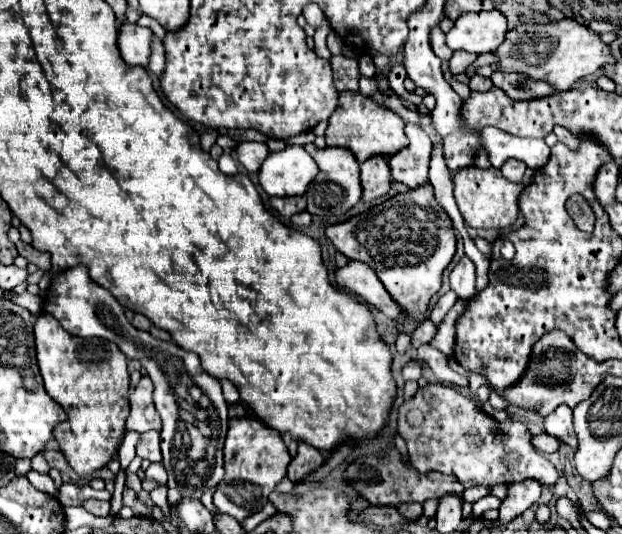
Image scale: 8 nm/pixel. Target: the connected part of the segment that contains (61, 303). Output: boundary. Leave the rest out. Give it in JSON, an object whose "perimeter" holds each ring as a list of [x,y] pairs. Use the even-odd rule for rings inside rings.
{"perimeter":[[[78,265],[76,269],[70,269],[70,271],[64,271],[52,279],[52,283],[48,287],[48,295],[46,295],[44,305],[42,305],[42,311],[54,315],[62,323],[62,327],[74,337],[100,337],[100,339],[108,339],[108,341],[116,343],[128,359],[138,359],[142,363],[142,367],[148,371],[148,377],[154,383],[156,411],[160,413],[162,423],[164,423],[162,431],[160,431],[162,457],[164,457],[162,465],[168,471],[168,487],[170,489],[178,489],[182,493],[182,497],[200,499],[206,489],[212,489],[222,481],[222,477],[224,477],[222,447],[224,447],[224,433],[226,433],[226,423],[228,423],[228,403],[222,397],[220,381],[210,377],[200,367],[198,355],[180,349],[172,341],[164,343],[164,341],[154,339],[146,331],[134,329],[128,323],[122,305],[118,301],[114,301],[112,293],[108,293],[106,289],[102,289],[100,285],[94,285],[90,281],[88,269],[84,265]]]}

